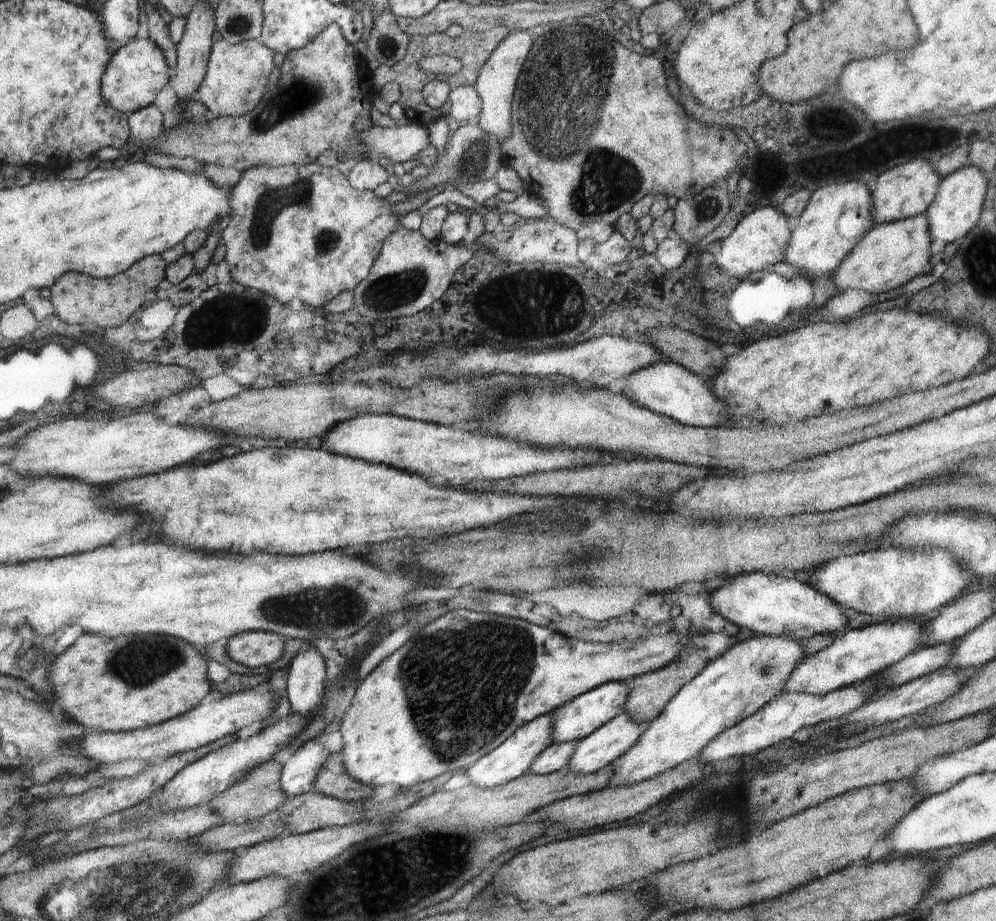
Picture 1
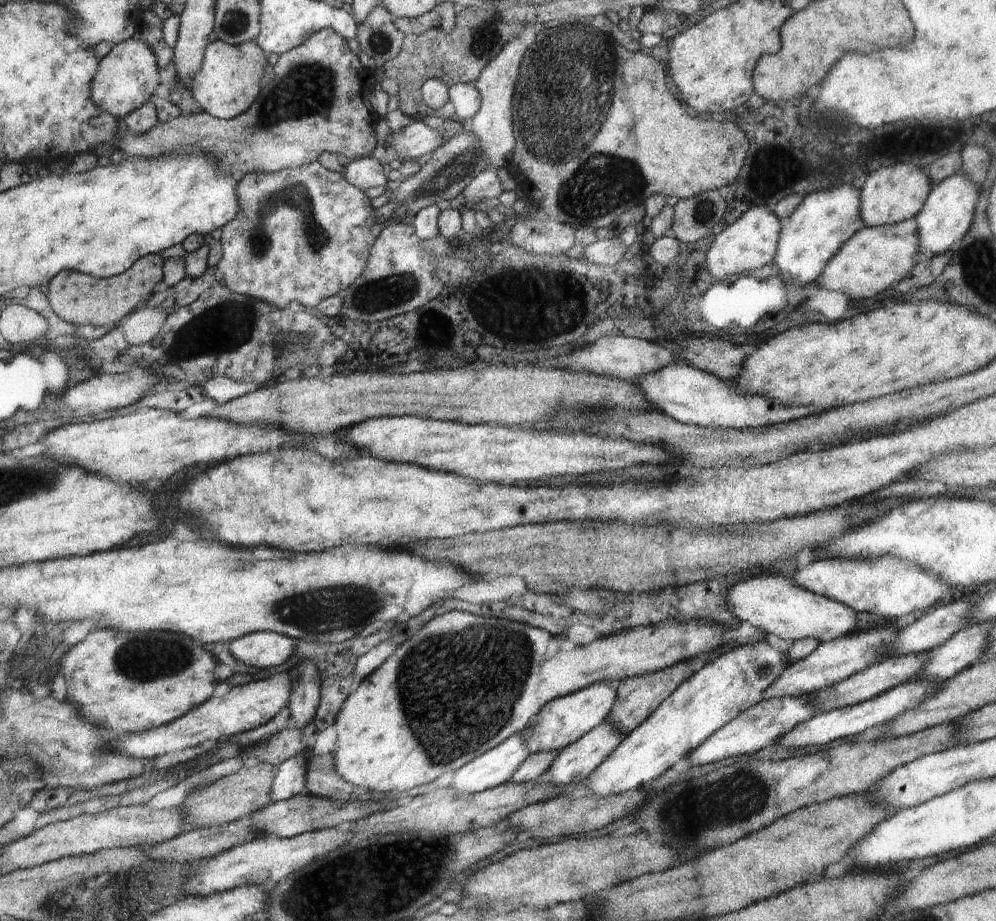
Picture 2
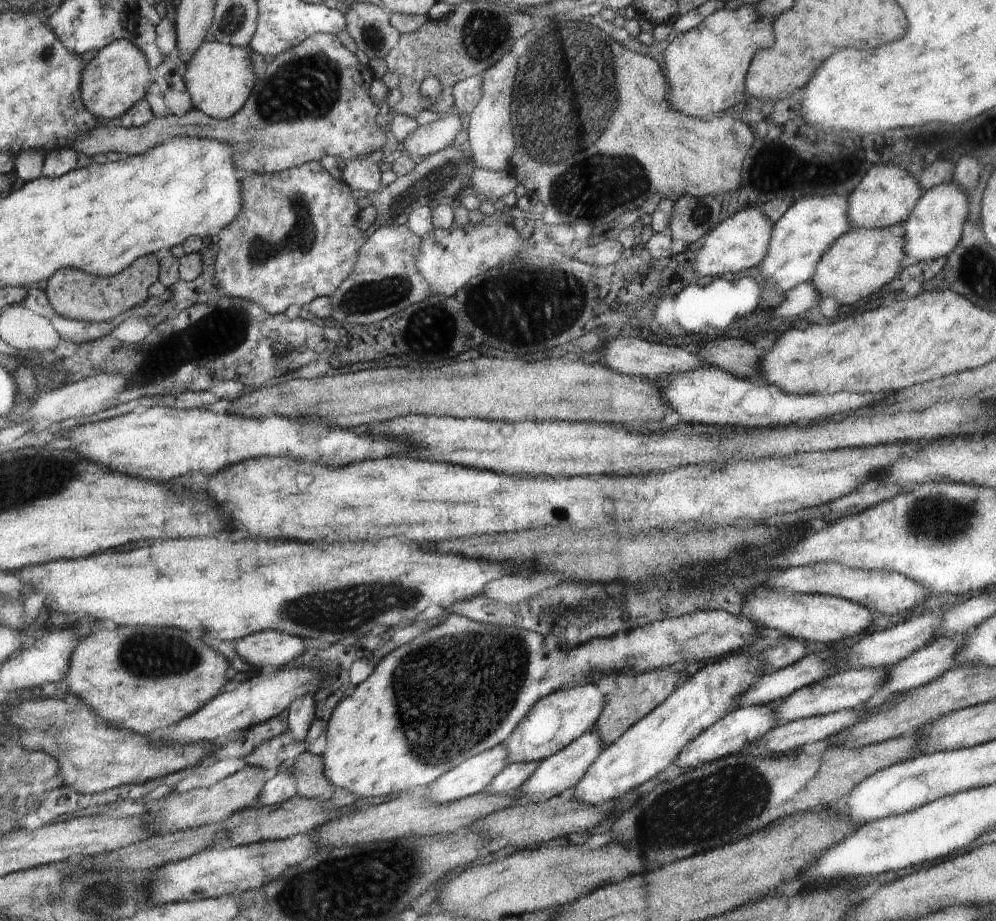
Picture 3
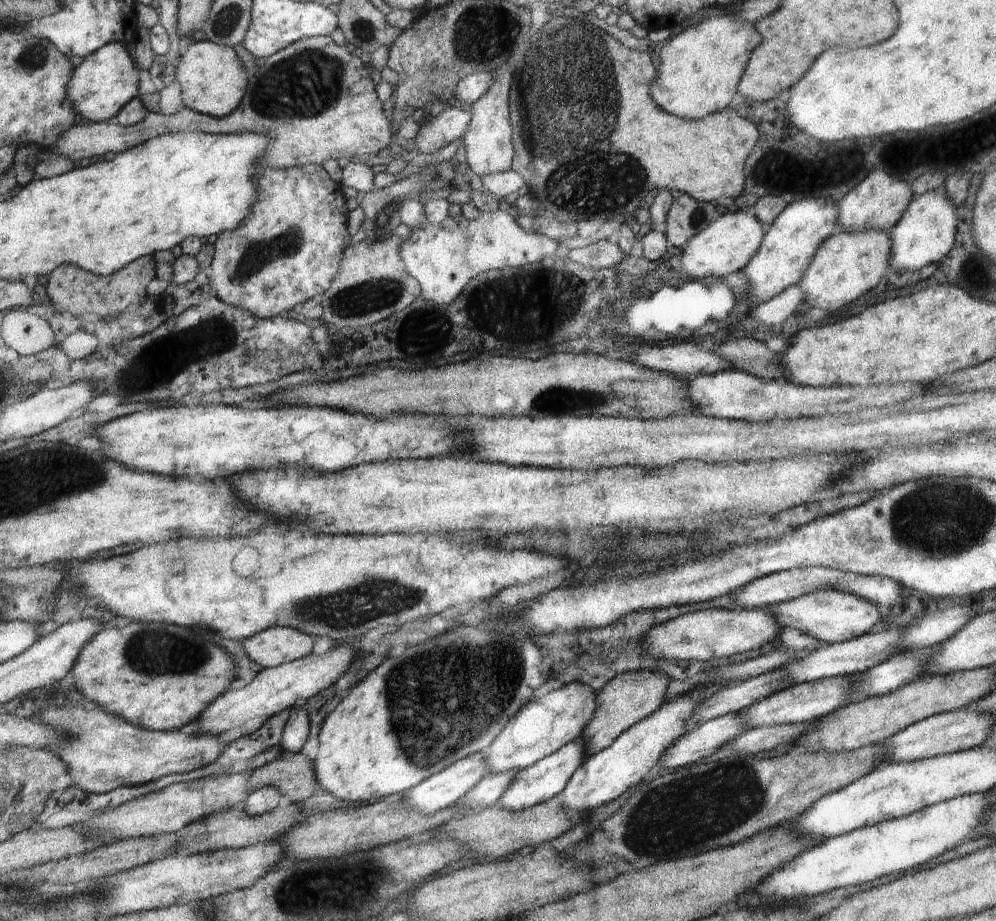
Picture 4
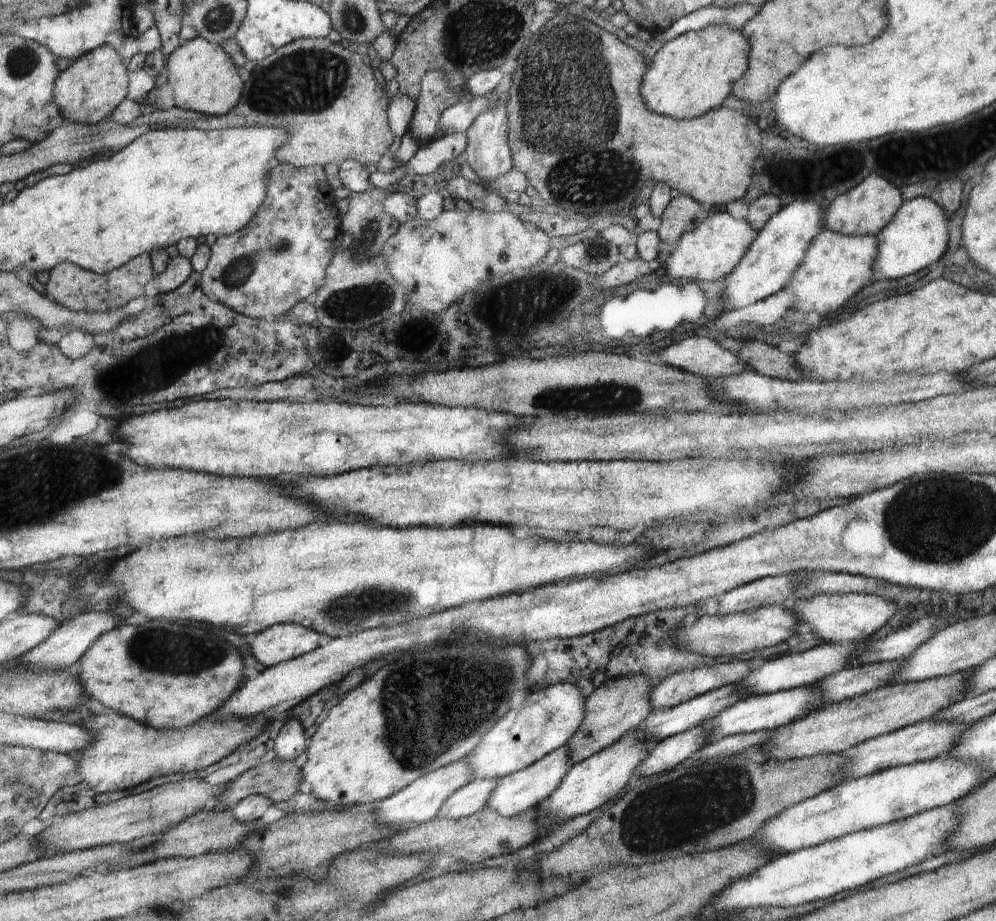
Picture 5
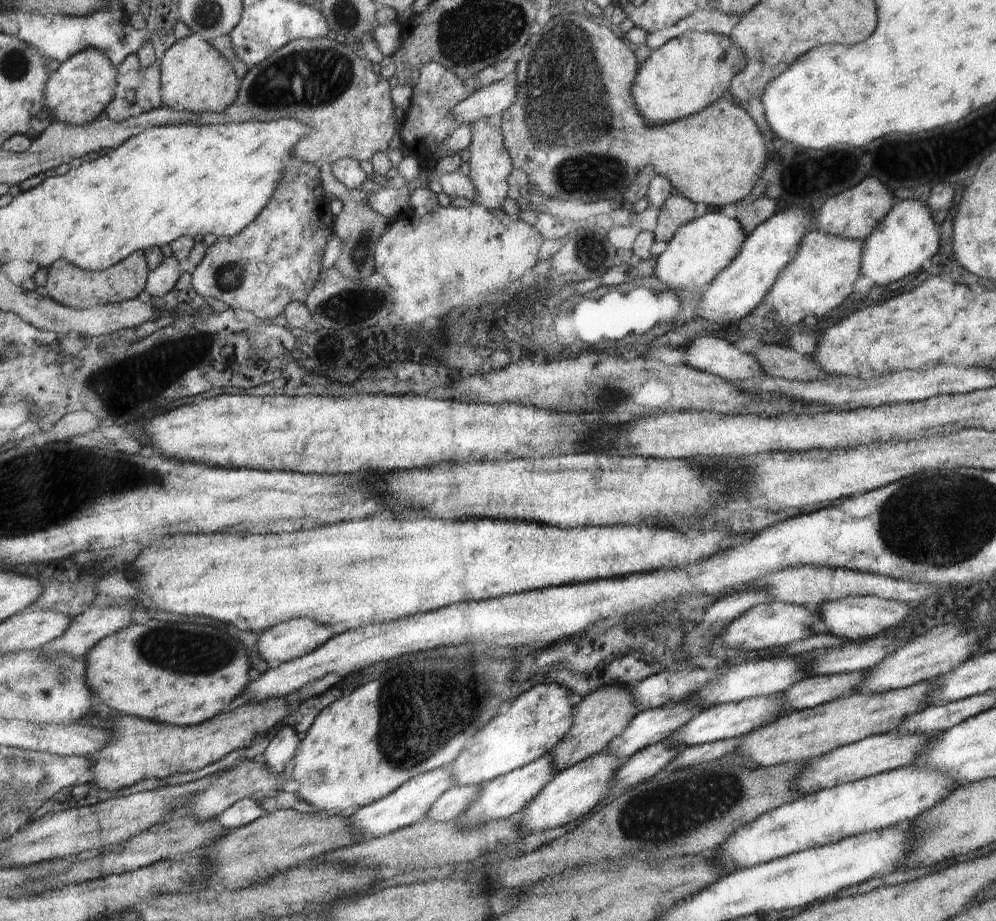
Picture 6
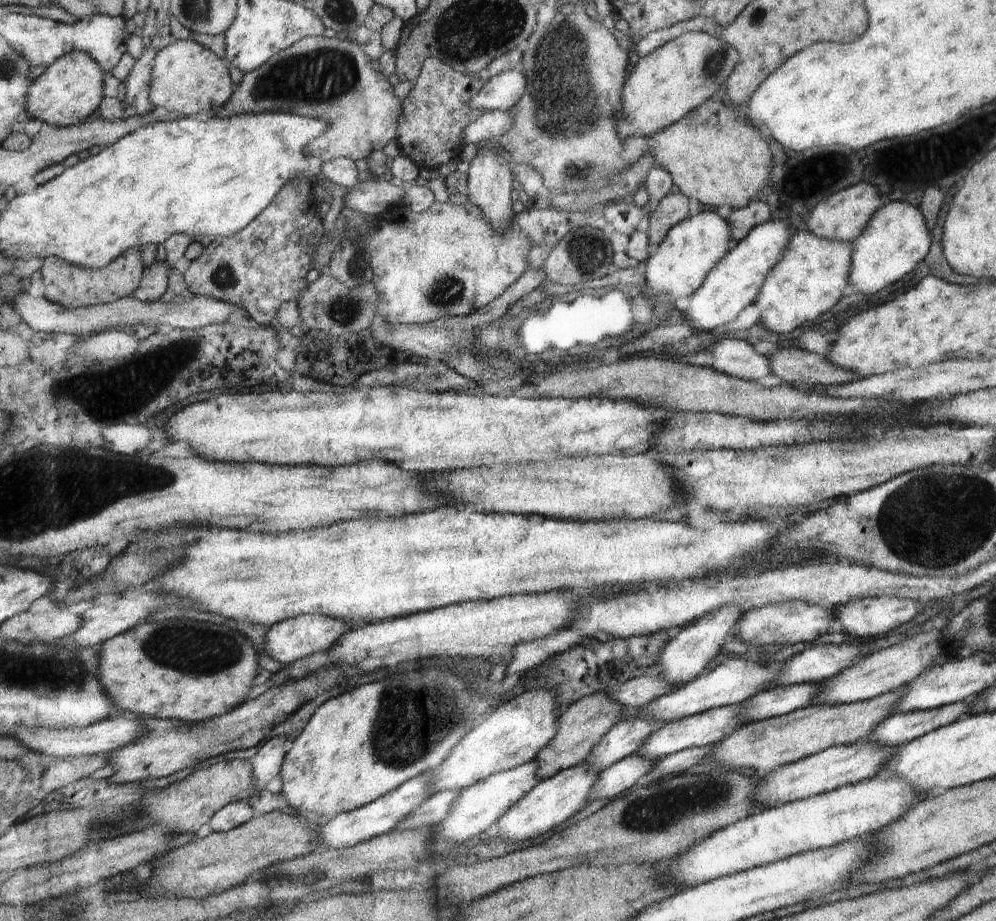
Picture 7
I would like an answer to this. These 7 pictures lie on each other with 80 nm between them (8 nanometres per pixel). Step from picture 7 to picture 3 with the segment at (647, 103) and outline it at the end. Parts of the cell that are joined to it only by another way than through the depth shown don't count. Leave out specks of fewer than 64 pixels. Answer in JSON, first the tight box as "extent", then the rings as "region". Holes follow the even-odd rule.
{"extent":[664,4,775,116],"region":[[[754,4],[740,6],[735,9],[718,9],[709,14],[700,24],[686,33],[678,33],[664,52],[666,72],[669,84],[668,100],[678,112],[688,116],[704,116],[709,112],[724,114],[724,110],[732,109],[738,100],[744,98],[747,72],[751,60],[760,49],[772,48],[775,43],[774,18],[760,15]]]}

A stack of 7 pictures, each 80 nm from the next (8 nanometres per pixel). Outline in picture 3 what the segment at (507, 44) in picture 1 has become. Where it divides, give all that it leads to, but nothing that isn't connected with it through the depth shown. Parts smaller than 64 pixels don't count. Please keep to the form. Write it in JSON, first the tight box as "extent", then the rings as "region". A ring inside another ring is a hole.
{"extent":[465,52,517,171],"region":[[[511,52],[504,55],[494,67],[488,68],[480,76],[481,99],[470,117],[465,120],[468,128],[467,148],[478,168],[491,171],[506,171],[515,151],[512,124],[510,124],[510,105],[517,62]]]}

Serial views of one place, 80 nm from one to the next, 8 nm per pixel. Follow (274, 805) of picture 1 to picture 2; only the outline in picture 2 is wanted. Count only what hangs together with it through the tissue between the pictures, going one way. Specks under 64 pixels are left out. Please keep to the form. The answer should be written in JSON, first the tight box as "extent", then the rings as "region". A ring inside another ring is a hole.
{"extent":[182,761,274,832],"region":[[[266,761],[242,764],[235,773],[222,777],[210,786],[188,795],[182,804],[187,812],[183,832],[186,830],[186,826],[213,827],[230,824],[248,818],[272,803],[270,802],[271,786],[274,780],[272,768],[273,766]]]}

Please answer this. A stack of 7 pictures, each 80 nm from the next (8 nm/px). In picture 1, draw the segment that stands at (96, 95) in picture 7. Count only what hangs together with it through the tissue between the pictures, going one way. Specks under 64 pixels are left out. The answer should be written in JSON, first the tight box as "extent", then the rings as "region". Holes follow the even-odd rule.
{"extent":[102,37,168,114],"region":[[[136,37],[114,52],[111,57],[112,64],[107,64],[106,74],[102,80],[103,97],[112,108],[122,114],[131,114],[150,106],[156,94],[168,84],[166,56],[150,38]]]}

